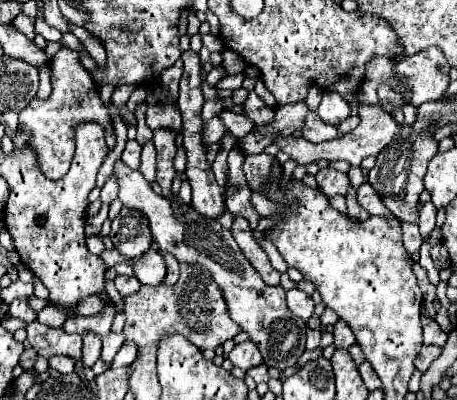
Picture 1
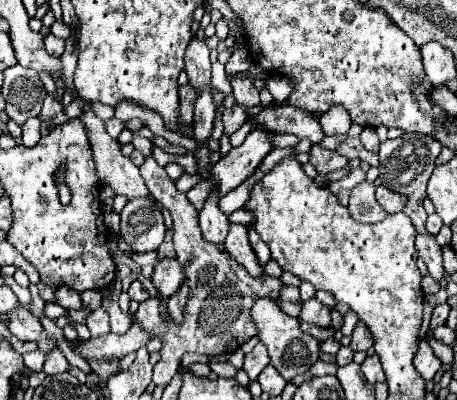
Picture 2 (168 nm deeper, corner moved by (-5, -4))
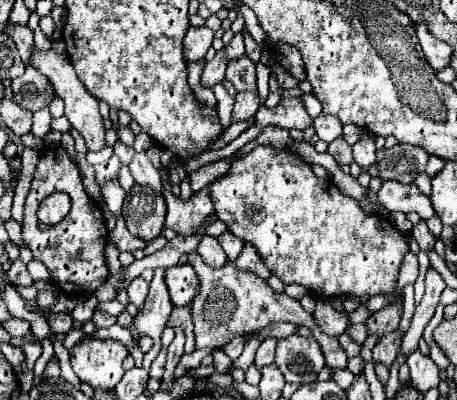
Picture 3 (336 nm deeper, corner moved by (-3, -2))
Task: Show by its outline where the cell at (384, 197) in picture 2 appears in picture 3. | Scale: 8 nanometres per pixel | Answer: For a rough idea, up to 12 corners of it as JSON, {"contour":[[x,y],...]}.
{"contour":[[383,182],[377,192],[387,212],[435,214],[429,196],[415,184]]}

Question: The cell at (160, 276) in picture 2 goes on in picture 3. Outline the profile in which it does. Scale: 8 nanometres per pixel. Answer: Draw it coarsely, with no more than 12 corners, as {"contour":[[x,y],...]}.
{"contour":[[189,264],[167,268],[175,306],[189,306],[199,278]]}

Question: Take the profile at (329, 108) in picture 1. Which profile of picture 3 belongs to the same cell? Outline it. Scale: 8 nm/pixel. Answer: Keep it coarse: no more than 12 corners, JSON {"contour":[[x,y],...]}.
{"contour":[[331,114],[313,120],[315,132],[323,142],[341,136],[343,124]]}

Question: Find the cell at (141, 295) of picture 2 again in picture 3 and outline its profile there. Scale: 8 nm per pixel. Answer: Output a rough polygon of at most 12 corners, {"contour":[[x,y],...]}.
{"contour":[[139,276],[129,284],[129,302],[141,308],[149,282]]}

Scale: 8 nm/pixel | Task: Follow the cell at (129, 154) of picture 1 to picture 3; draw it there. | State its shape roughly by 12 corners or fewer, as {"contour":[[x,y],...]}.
{"contour":[[115,142],[113,152],[119,156],[121,166],[127,166],[135,150]]}

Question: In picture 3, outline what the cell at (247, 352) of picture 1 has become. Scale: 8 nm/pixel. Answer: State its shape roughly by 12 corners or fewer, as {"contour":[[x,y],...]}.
{"contour":[[265,338],[255,354],[255,366],[275,362],[275,338]]}

